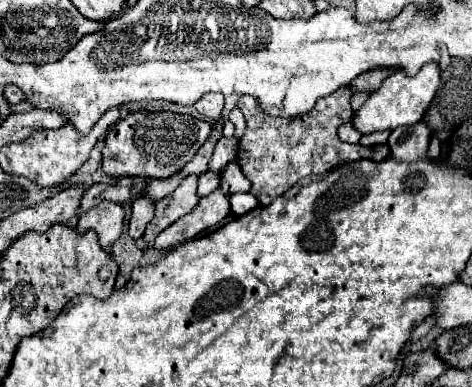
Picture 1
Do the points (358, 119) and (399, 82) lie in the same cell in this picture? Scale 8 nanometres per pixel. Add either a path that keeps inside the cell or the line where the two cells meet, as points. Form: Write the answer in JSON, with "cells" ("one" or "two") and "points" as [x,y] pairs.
{"cells":"one","points":[[378,101]]}

